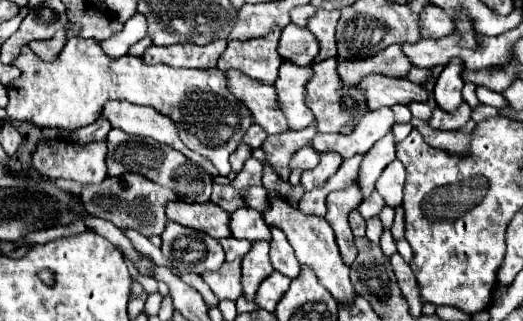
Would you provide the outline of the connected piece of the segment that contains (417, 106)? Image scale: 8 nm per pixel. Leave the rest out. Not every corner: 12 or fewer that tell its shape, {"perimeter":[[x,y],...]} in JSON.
{"perimeter":[[432,86],[428,102],[412,102],[408,106],[412,116],[428,120],[436,100],[432,100]]}

